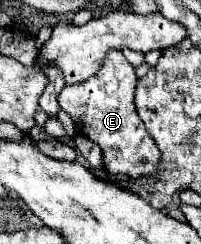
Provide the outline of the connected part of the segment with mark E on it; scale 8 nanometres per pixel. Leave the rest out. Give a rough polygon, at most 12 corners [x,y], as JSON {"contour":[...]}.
{"contour":[[120,51],[64,87],[60,109],[100,145],[104,171],[152,175],[160,151]]}

